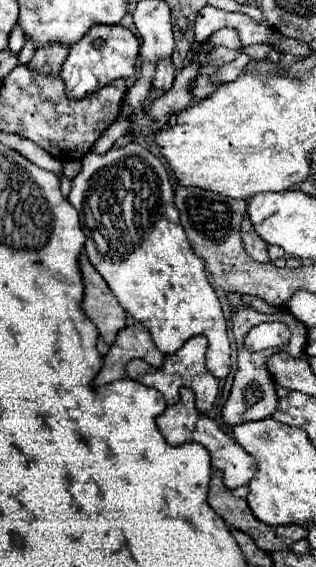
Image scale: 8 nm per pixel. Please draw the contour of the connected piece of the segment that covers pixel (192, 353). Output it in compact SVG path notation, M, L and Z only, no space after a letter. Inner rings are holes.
M193 336L191 340L187 340L175 354L165 356L165 362L161 368L151 368L149 364L145 364L143 360L131 360L125 366L127 378L129 380L137 380L149 388L159 390L165 396L167 404L175 404L177 396L179 396L179 388L187 386L195 392L195 408L205 414L211 410L215 398L217 398L217 390L219 390L219 380L215 376L211 376L211 372L207 372L205 368L205 350L207 350L207 340L205 336Z

